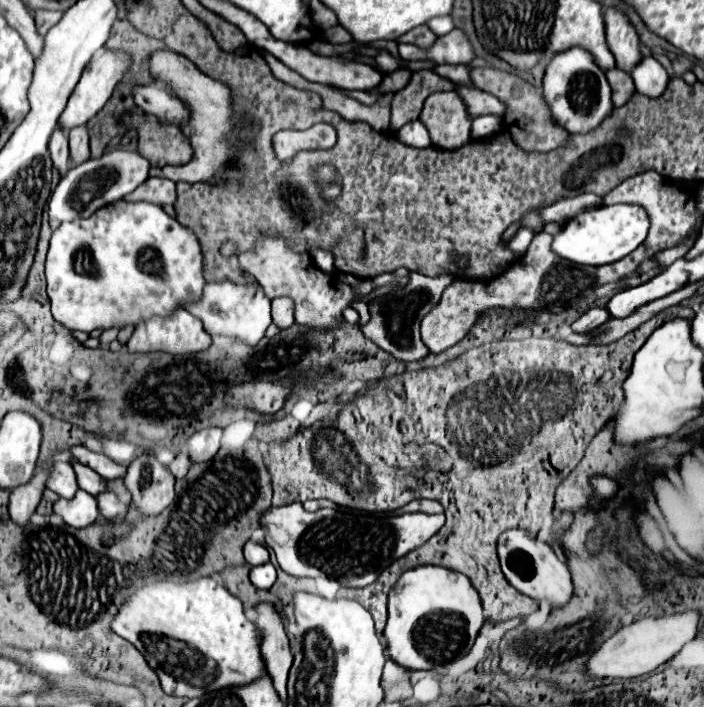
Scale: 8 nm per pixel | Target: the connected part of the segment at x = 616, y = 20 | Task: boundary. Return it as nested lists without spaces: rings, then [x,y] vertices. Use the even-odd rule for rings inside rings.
[[[616,7],[604,9],[604,21],[606,21],[608,47],[616,57],[616,67],[630,73],[630,69],[640,61],[638,33],[628,21],[626,13]]]

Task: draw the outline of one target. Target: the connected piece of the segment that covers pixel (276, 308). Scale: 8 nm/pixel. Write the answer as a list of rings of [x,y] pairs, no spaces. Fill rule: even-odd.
[[[290,297],[272,299],[272,321],[280,329],[288,329],[290,325],[294,325],[294,305]]]

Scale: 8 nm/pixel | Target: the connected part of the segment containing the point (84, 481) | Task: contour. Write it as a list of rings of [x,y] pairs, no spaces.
[[[70,461],[70,463],[72,463],[72,467],[74,467],[74,471],[76,471],[80,489],[84,489],[86,493],[90,493],[90,495],[94,495],[94,497],[108,491],[108,481],[102,479],[100,475],[96,475],[90,467],[80,465],[80,463],[76,463],[76,461]]]

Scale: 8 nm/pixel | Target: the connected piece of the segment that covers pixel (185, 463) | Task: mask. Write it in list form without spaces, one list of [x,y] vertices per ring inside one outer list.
[[[186,451],[178,453],[178,455],[174,457],[174,461],[168,465],[168,469],[174,473],[176,479],[182,479],[182,477],[188,473],[188,469],[190,469],[190,457],[188,457],[188,453],[186,453]]]

